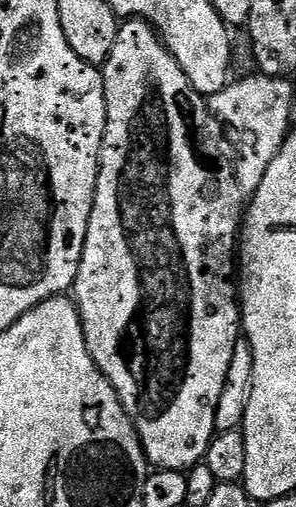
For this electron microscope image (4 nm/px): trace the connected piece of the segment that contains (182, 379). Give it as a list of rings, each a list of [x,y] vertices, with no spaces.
[[[134,18],[120,23],[115,44],[109,58],[103,63],[105,79],[105,103],[107,104],[107,124],[101,141],[101,167],[97,177],[97,191],[91,208],[91,220],[87,224],[87,240],[79,264],[77,280],[71,287],[77,310],[81,313],[81,323],[85,333],[85,343],[95,360],[97,367],[107,376],[115,388],[123,408],[133,419],[133,426],[141,441],[141,447],[150,467],[158,470],[180,470],[188,472],[191,467],[204,459],[217,429],[217,408],[219,396],[229,382],[227,368],[231,368],[231,356],[235,344],[242,337],[241,303],[239,286],[235,281],[235,255],[239,250],[239,231],[243,221],[243,207],[246,195],[241,193],[237,175],[232,165],[224,166],[221,162],[212,162],[205,158],[193,130],[189,126],[214,125],[215,118],[206,99],[187,80],[187,72],[179,68],[175,56],[166,48],[161,35],[143,18]]]

